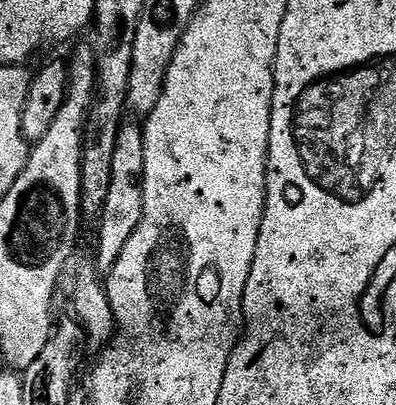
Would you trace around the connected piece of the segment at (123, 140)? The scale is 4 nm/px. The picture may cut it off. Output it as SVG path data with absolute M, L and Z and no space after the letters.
M131 120L125 121L114 140L114 158L110 167L110 192L106 195L106 204L102 208L102 216L98 223L100 231L96 234L96 262L101 271L114 268L126 240L134 236L134 228L142 218L144 207L144 169L146 168L146 144L144 143L144 127L135 126Z

